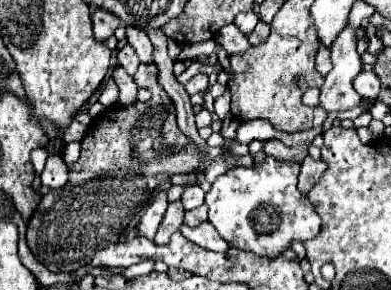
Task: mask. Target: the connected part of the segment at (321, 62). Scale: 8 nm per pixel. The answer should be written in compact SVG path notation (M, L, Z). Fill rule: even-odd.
M320 47L318 55L316 55L316 71L318 71L320 75L326 75L330 69L332 69L332 63L330 63L330 51L324 49L324 47Z

